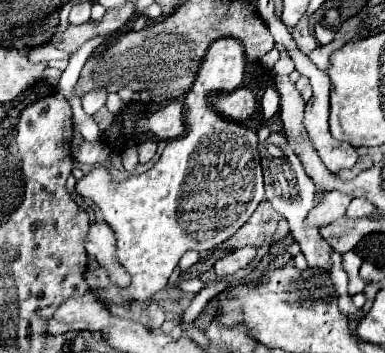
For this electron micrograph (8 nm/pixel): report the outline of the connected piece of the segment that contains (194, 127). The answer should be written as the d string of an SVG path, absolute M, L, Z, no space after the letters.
M234 37L218 39L210 45L208 55L198 71L198 77L192 89L184 97L186 107L186 133L178 139L170 139L162 157L154 163L152 169L130 175L122 181L116 181L104 165L96 165L84 179L76 183L76 191L90 199L102 211L104 221L116 235L116 261L126 269L130 275L130 287L120 289L106 273L104 267L96 267L94 271L86 271L86 283L90 291L100 291L104 303L108 305L122 305L132 301L146 301L158 291L162 291L178 265L180 257L188 249L196 251L210 251L216 249L220 243L230 239L254 213L254 209L264 199L264 183L262 183L262 167L258 163L258 135L256 131L224 117L220 111L214 109L212 101L216 95L226 95L240 87L244 79L246 57L242 43Z

